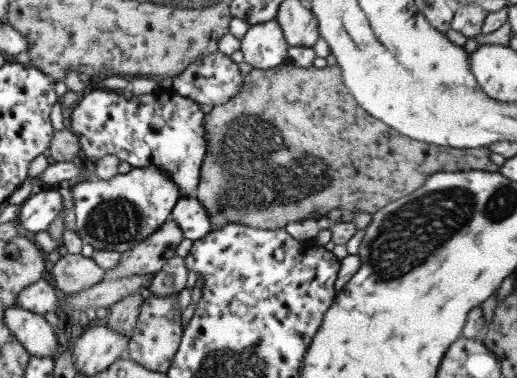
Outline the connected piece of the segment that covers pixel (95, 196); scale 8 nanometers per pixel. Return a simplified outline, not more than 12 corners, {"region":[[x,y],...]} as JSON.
{"region":[[154,165],[68,189],[96,251],[144,241],[180,197]]}

